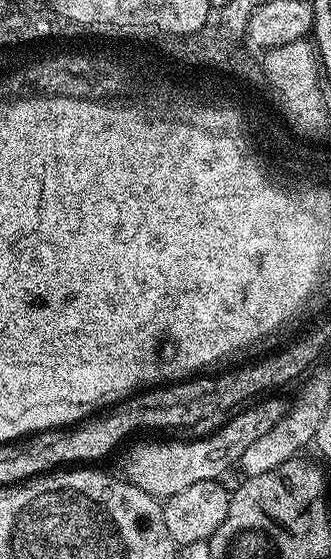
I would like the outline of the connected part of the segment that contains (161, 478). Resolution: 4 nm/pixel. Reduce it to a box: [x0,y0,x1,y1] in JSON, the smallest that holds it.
[123,405,278,499]

